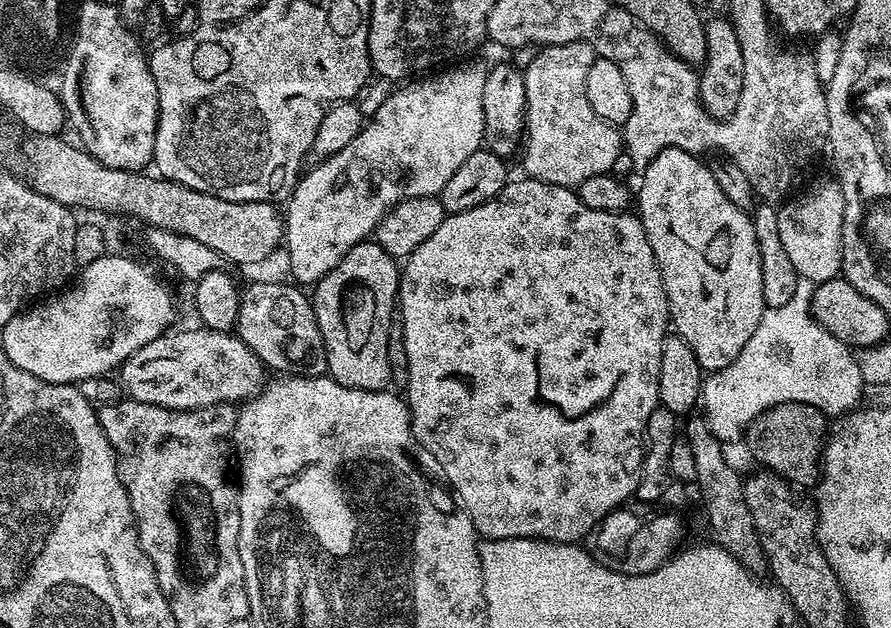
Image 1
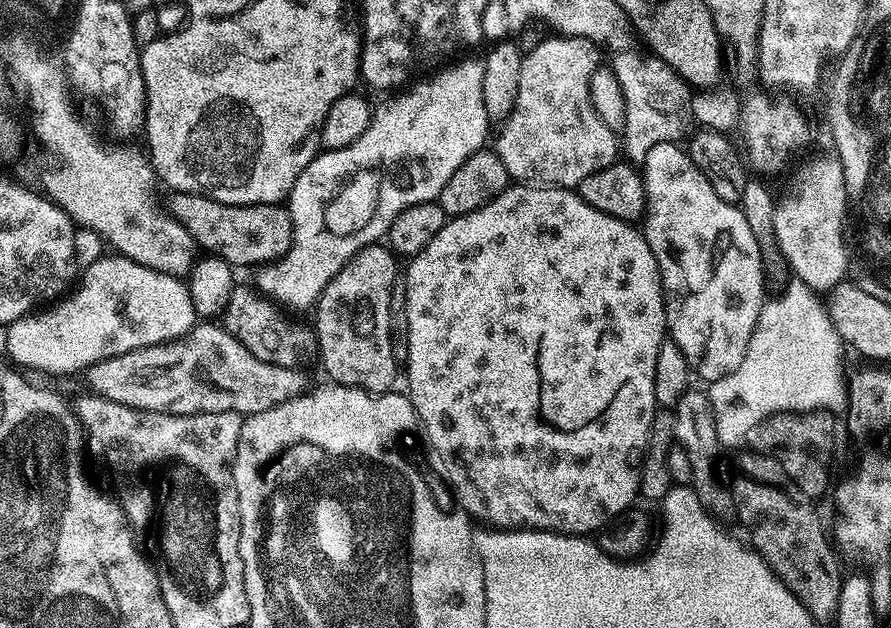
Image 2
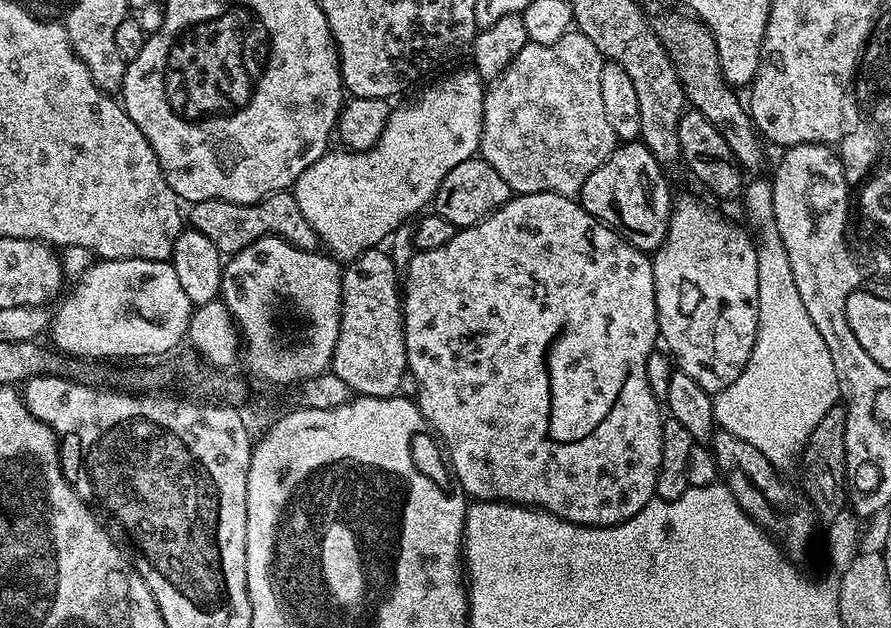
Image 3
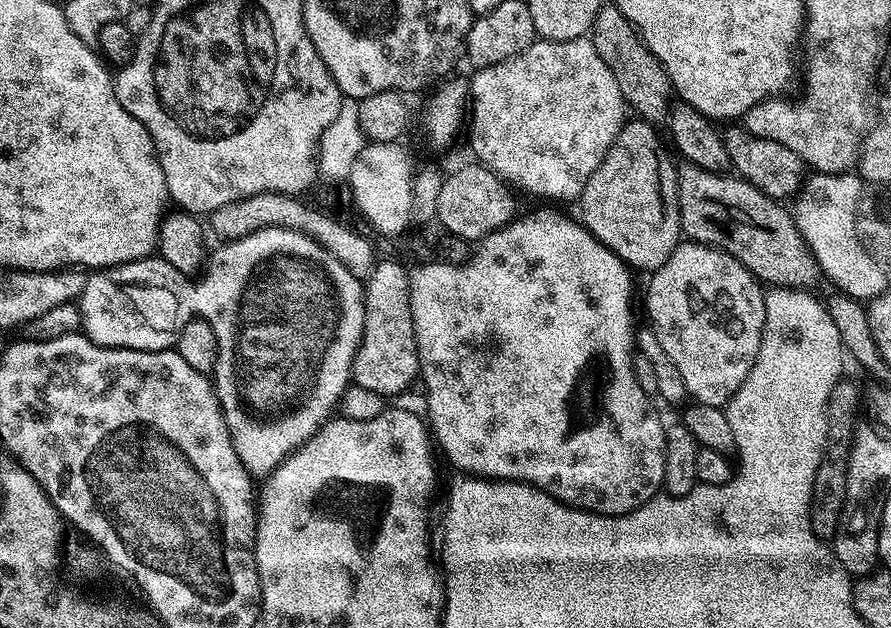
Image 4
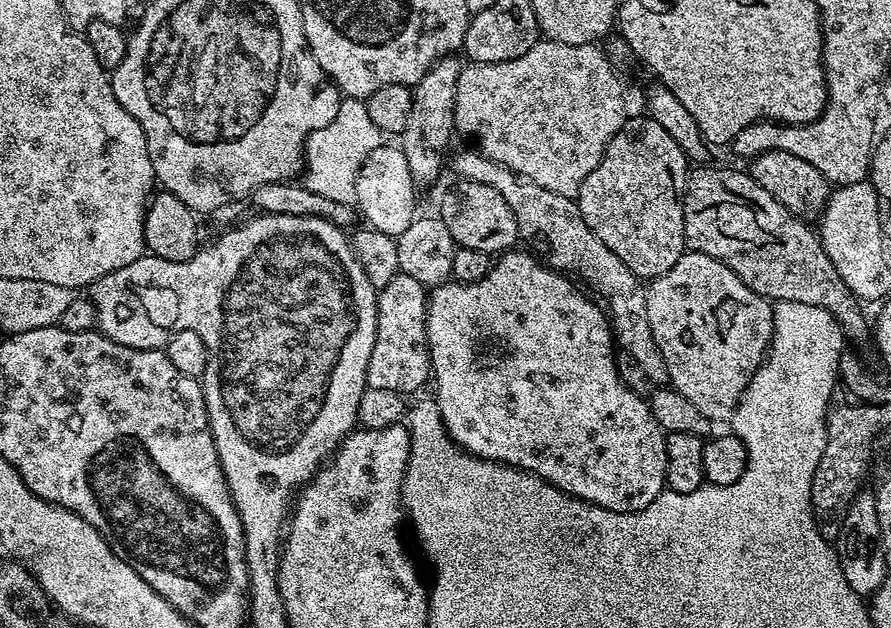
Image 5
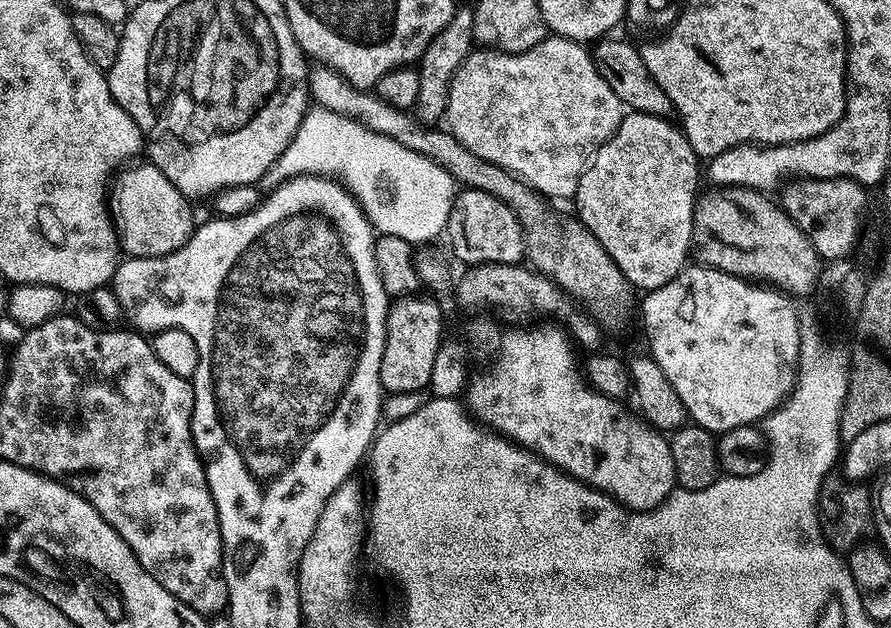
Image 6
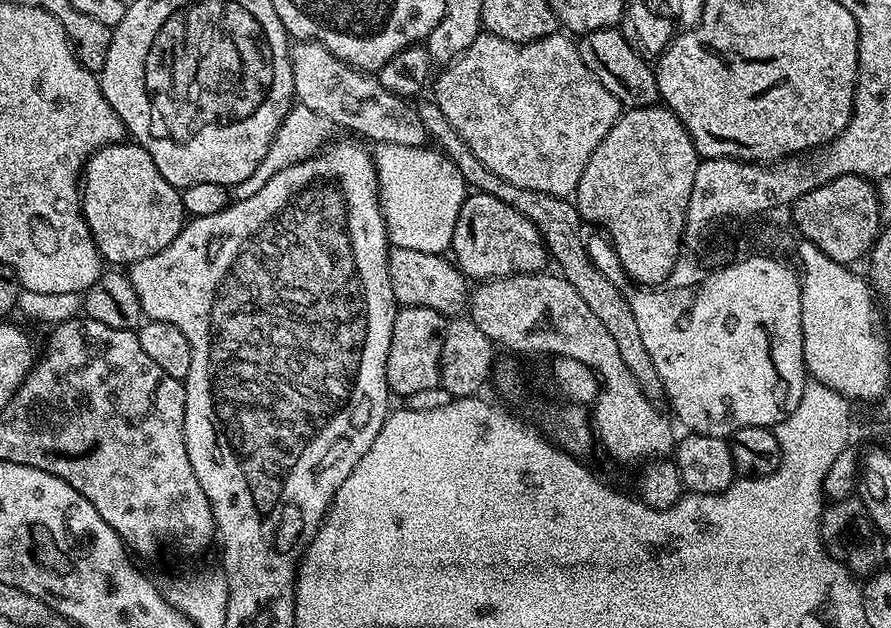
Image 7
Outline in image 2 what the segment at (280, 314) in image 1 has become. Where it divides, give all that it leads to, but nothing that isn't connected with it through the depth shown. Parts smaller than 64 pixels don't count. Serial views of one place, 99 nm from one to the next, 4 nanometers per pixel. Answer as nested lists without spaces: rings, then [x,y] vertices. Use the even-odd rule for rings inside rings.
[[[233,287],[230,294],[230,302],[226,302],[222,313],[222,327],[229,332],[232,337],[242,344],[250,352],[254,354],[254,358],[258,358],[262,362],[270,362],[274,366],[286,366],[287,368],[295,368],[303,365],[303,360],[308,356],[308,344],[310,348],[310,340],[303,336],[298,329],[287,324],[282,317],[279,316],[279,309],[270,303],[267,299],[261,298],[261,295],[248,288]]]

